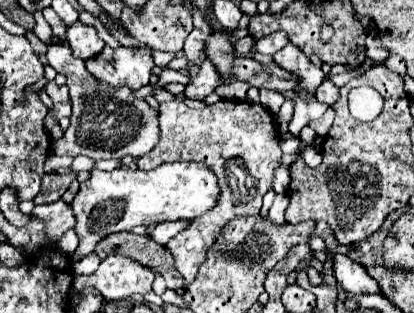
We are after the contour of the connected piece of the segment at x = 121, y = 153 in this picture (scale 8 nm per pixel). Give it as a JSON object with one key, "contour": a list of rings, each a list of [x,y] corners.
{"contour":[[[50,44],[46,52],[48,64],[66,76],[66,86],[70,88],[70,102],[72,102],[72,116],[70,126],[60,140],[54,142],[54,154],[58,156],[78,156],[84,154],[92,160],[102,158],[140,158],[150,152],[160,140],[158,128],[158,112],[148,106],[144,98],[136,98],[134,92],[126,86],[112,88],[98,78],[88,74],[84,62],[74,58],[70,48],[64,44]]]}

